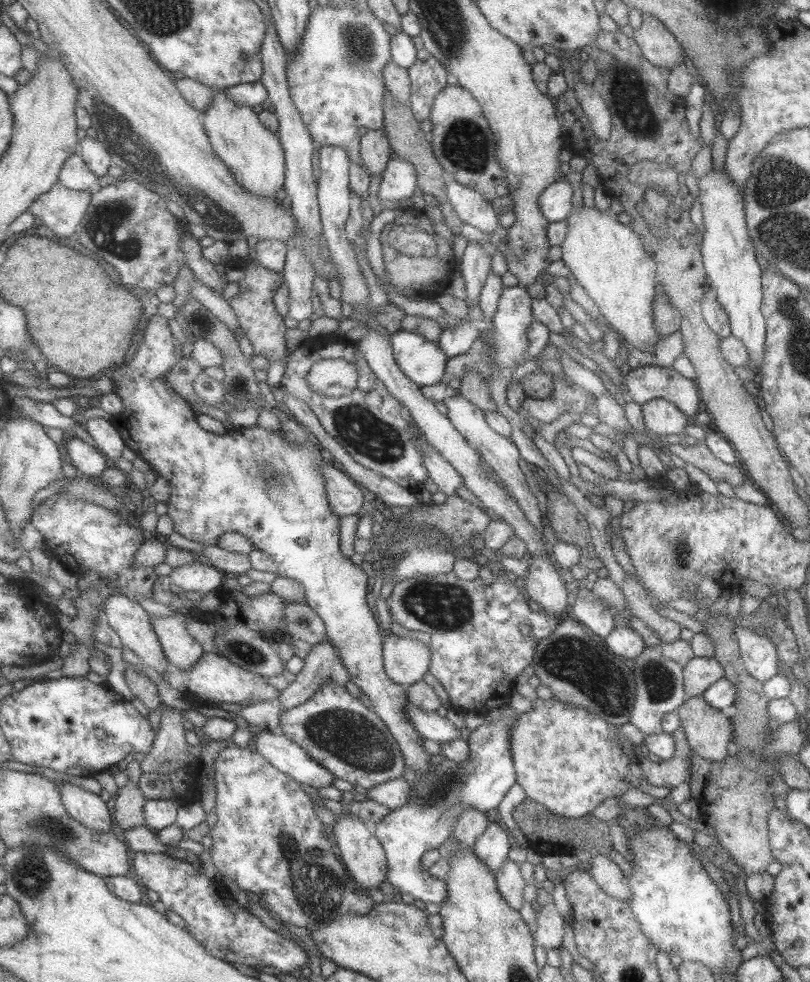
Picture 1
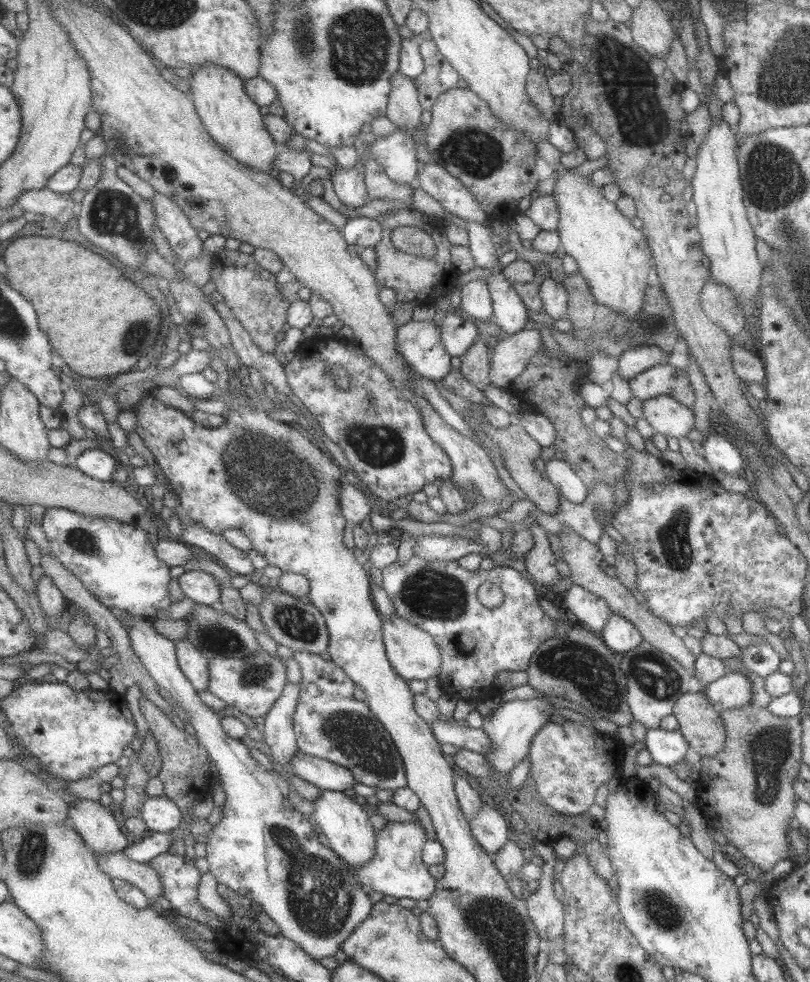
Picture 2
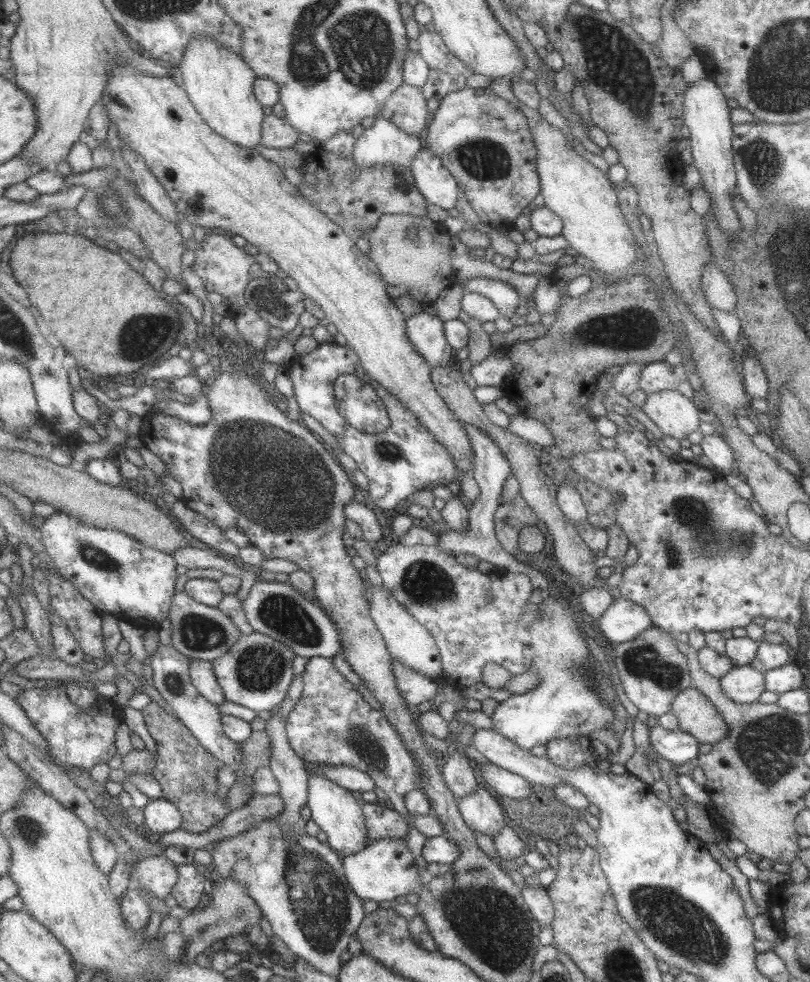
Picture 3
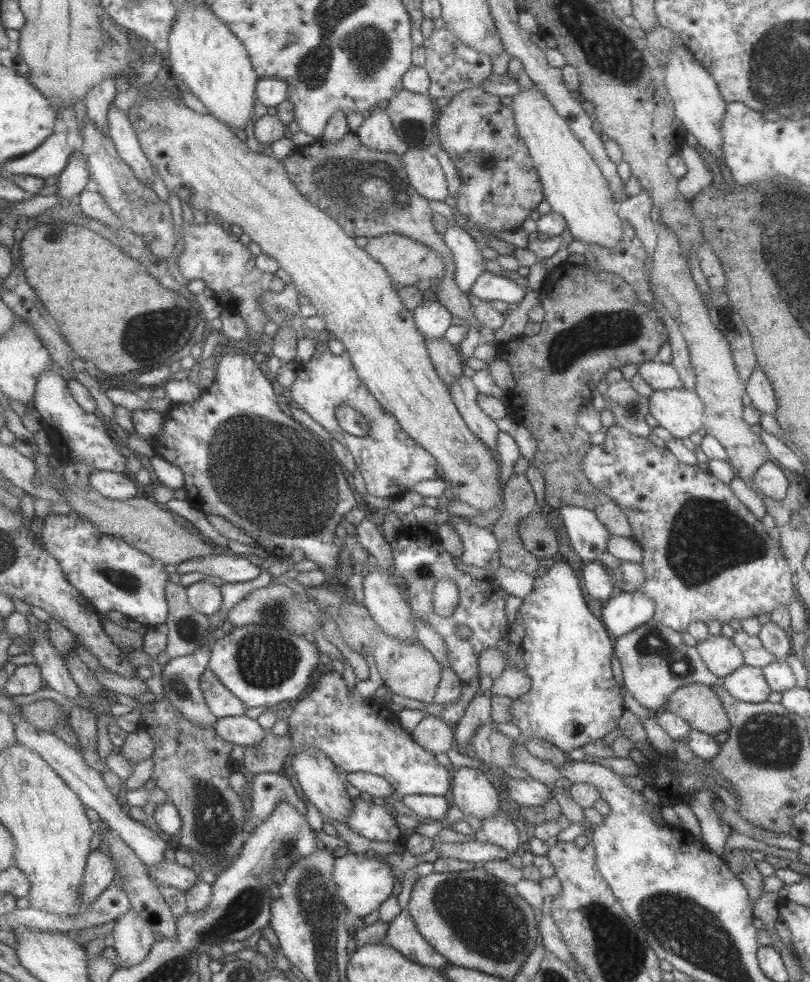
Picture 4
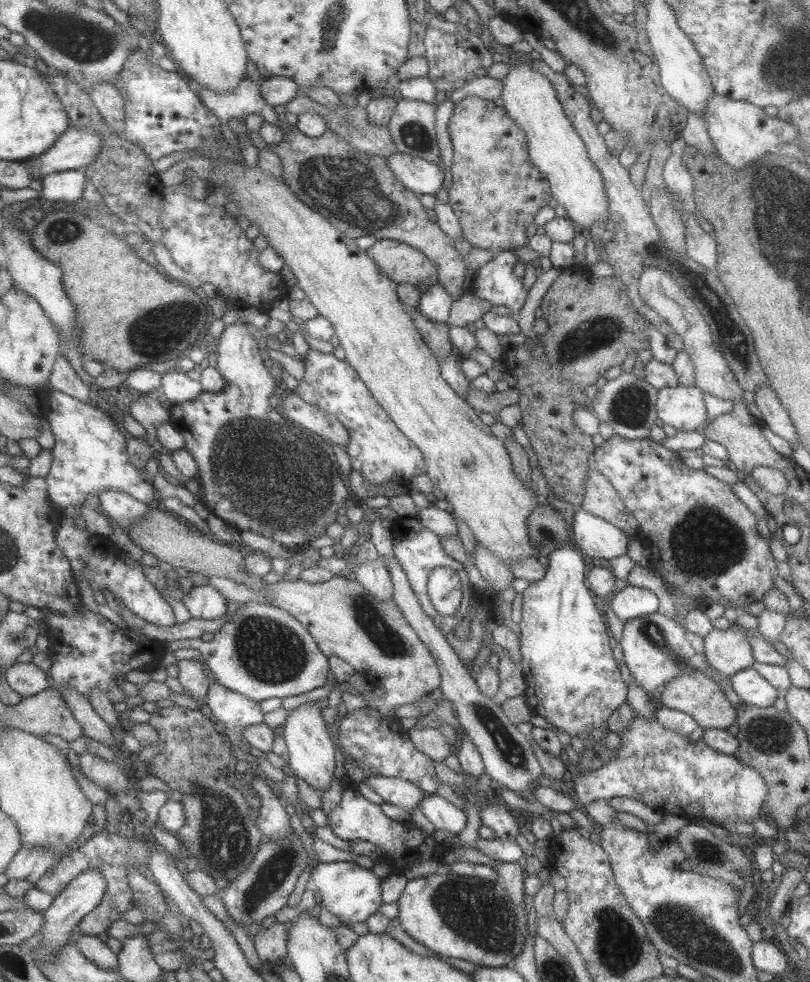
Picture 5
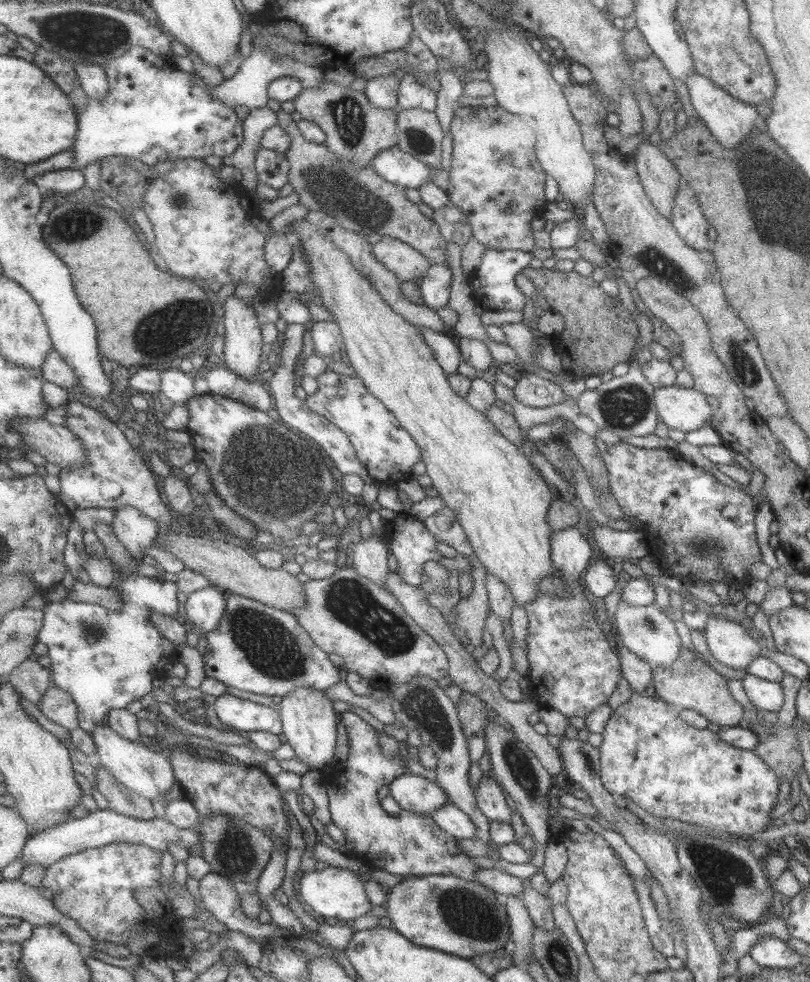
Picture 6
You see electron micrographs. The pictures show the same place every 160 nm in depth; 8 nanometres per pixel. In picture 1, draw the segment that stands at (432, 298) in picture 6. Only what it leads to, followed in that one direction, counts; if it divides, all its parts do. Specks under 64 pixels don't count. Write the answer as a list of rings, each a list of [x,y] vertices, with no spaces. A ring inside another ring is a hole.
[[[399,330],[389,336],[392,355],[399,370],[419,387],[440,382],[448,359],[437,342],[429,342],[415,333]]]

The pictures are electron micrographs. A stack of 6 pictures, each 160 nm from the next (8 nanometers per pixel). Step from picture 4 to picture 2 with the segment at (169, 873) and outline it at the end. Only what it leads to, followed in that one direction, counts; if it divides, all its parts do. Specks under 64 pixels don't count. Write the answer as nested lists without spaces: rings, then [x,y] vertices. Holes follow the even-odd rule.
[[[125,850],[105,853],[97,856],[100,867],[113,879],[127,880],[138,886],[150,898],[153,907],[157,907],[156,900],[164,896],[164,884],[160,873],[148,863],[134,861],[127,856]]]

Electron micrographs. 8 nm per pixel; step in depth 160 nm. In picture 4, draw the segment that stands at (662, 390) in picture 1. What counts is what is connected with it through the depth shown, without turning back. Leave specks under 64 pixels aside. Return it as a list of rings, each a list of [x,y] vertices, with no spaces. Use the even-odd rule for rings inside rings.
[[[648,360],[638,365],[637,373],[653,391],[684,388],[678,372],[670,362]]]

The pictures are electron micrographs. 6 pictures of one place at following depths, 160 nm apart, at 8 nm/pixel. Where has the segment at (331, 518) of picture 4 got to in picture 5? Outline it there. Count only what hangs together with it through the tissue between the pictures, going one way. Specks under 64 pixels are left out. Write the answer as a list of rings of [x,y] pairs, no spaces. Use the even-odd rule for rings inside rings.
[[[243,321],[225,326],[218,341],[217,367],[226,378],[227,386],[219,392],[204,390],[195,401],[172,404],[169,408],[171,422],[185,438],[184,449],[197,462],[196,477],[204,488],[202,511],[212,512],[241,531],[267,536],[295,554],[308,547],[309,541],[324,535],[326,526],[335,523],[337,509],[354,500],[329,454],[301,425],[287,418],[283,420],[271,406],[273,374],[263,364],[262,342],[252,326]]]

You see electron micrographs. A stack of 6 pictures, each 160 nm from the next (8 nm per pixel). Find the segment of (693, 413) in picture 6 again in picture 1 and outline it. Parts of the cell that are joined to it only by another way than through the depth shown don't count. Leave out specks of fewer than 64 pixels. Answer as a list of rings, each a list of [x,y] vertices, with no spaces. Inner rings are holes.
[[[651,399],[640,405],[644,426],[659,436],[680,434],[688,423],[687,416],[681,414],[668,400]]]

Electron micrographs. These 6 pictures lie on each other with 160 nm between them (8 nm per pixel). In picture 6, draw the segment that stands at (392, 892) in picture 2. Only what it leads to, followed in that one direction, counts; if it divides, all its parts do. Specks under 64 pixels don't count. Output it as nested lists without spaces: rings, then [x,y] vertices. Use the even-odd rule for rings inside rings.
[[[327,865],[318,871],[309,870],[303,873],[300,880],[300,895],[303,900],[322,917],[336,918],[338,920],[355,920],[363,916],[371,908],[365,890],[363,881],[358,873],[346,868],[337,868]]]

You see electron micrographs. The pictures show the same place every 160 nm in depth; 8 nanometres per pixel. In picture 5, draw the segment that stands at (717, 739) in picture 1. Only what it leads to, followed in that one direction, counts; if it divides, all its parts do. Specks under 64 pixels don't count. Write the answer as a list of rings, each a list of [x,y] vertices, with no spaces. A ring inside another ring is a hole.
[[[698,670],[684,672],[664,684],[660,701],[663,707],[688,714],[702,729],[727,729],[736,719],[734,706],[721,692],[715,679],[711,680]]]

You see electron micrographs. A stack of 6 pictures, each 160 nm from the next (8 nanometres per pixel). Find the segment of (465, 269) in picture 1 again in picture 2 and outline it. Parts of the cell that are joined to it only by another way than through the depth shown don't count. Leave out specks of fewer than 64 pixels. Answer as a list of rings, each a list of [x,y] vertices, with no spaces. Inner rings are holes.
[[[477,277],[460,287],[459,308],[468,318],[489,321],[492,318],[492,300],[487,282]]]

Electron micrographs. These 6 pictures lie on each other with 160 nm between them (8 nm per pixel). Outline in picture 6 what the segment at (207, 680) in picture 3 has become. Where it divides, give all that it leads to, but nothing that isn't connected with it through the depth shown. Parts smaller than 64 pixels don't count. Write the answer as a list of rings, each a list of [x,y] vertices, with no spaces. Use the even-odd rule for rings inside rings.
[[[222,694],[212,700],[216,714],[223,725],[249,734],[255,731],[282,732],[282,724],[277,710],[272,707],[251,702],[233,694]]]

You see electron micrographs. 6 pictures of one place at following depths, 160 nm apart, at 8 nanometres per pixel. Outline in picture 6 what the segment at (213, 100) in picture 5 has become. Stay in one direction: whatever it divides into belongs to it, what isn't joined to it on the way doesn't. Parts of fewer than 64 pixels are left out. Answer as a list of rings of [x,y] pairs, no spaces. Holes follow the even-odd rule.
[[[252,49],[252,54],[241,64],[239,72],[235,76],[227,78],[218,86],[209,88],[209,93],[213,93],[213,97],[217,98],[217,101],[225,103],[230,108],[244,106],[253,111],[253,109],[263,109],[269,104],[268,91],[273,80],[280,77],[292,77],[299,80],[303,89],[313,89],[323,83],[323,76],[324,70],[319,67],[299,63],[289,57],[273,57],[273,53],[269,53],[269,51]]]

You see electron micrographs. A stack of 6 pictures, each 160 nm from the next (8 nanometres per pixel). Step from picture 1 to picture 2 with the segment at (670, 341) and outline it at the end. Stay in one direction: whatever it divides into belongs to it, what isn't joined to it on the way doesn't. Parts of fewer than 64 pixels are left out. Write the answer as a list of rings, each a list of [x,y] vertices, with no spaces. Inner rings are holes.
[[[655,345],[627,347],[618,356],[618,375],[624,381],[628,381],[650,366],[665,363],[668,355],[669,353]]]

